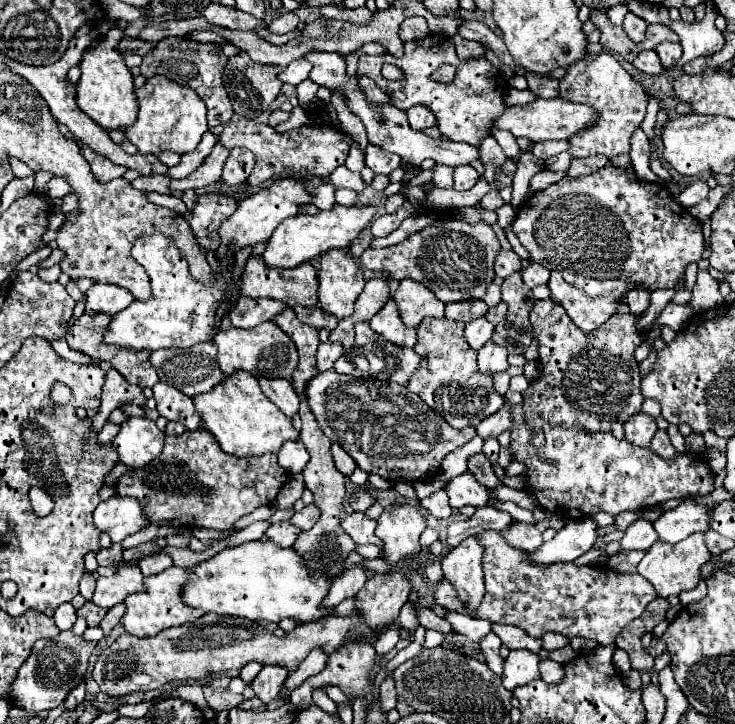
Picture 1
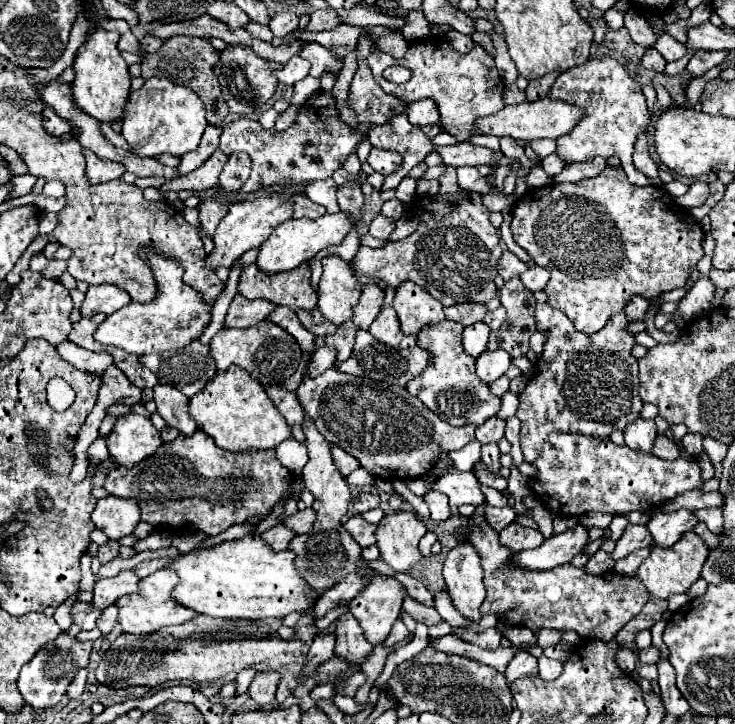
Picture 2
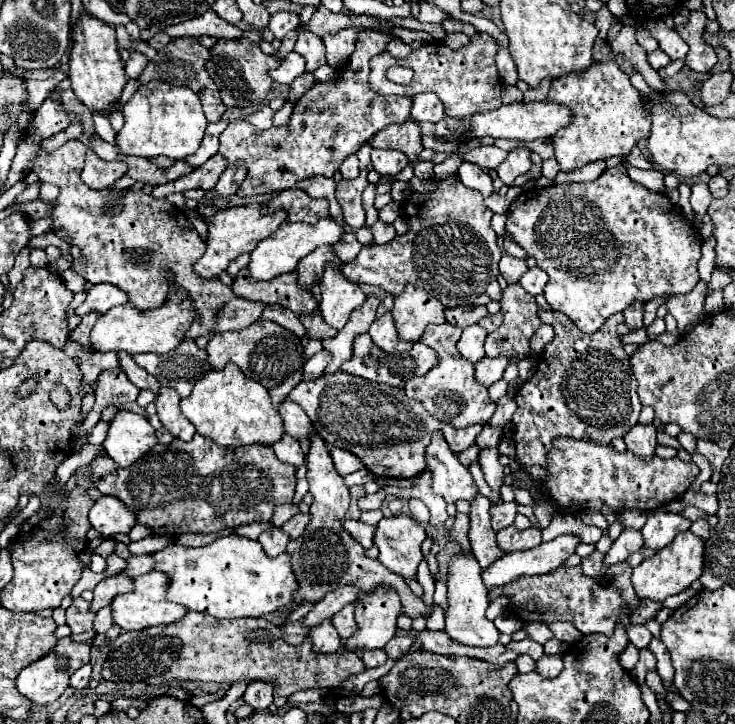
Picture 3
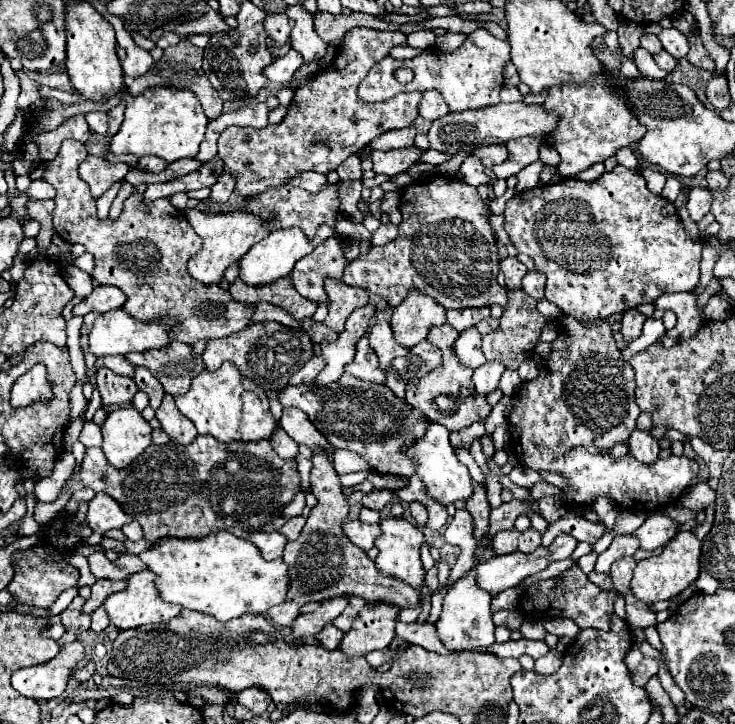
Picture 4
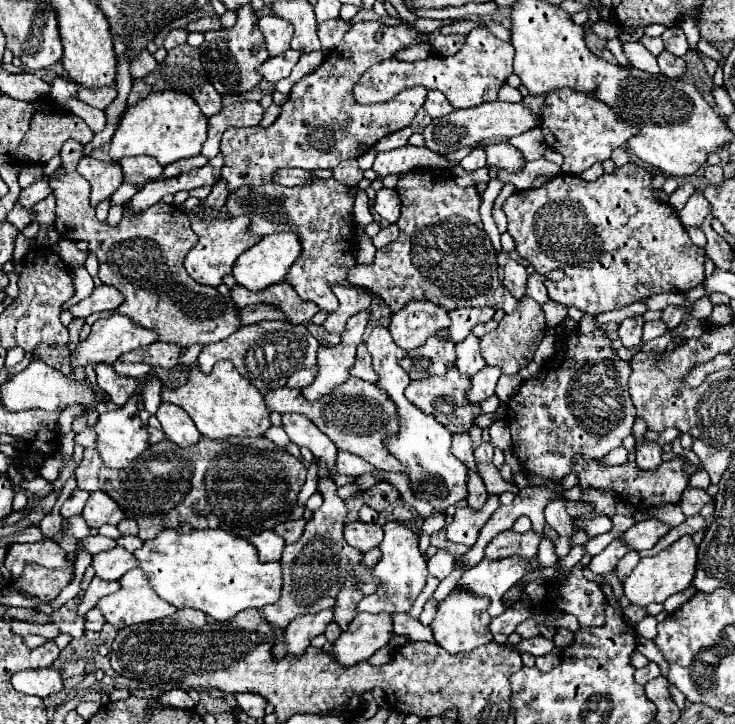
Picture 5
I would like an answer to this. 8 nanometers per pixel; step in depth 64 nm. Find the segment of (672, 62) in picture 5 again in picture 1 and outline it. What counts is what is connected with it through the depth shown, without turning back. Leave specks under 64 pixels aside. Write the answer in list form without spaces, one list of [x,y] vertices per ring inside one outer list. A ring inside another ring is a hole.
[[[644,50],[638,54],[638,58],[632,62],[638,70],[648,72],[648,74],[660,74],[664,70],[664,66],[660,64],[660,58],[656,56],[654,50]]]

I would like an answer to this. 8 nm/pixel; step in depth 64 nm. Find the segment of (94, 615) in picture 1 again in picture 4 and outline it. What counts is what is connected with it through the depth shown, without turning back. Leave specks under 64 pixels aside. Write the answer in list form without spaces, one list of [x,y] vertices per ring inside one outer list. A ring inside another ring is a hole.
[[[70,604],[62,614],[60,614],[62,626],[66,628],[66,632],[72,634],[82,634],[84,630],[88,630],[91,624],[89,614],[82,612],[82,604]]]

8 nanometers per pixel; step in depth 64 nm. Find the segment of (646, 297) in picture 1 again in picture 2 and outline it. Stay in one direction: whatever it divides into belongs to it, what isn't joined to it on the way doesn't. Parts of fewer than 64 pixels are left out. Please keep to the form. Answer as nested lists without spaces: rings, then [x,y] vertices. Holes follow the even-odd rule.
[[[634,296],[634,298],[628,302],[628,306],[624,308],[628,320],[630,320],[630,322],[642,320],[644,314],[646,314],[646,310],[648,310],[648,304],[650,304],[650,300],[646,300],[646,298],[642,298],[642,296]]]

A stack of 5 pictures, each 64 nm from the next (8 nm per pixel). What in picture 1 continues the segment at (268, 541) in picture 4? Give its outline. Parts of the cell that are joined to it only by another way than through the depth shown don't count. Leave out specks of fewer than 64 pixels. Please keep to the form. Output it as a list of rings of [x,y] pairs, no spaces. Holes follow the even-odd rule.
[[[288,520],[280,522],[280,524],[272,524],[266,532],[266,538],[272,540],[274,544],[278,544],[280,548],[290,548],[296,540],[296,536],[300,534],[300,528],[292,526]]]

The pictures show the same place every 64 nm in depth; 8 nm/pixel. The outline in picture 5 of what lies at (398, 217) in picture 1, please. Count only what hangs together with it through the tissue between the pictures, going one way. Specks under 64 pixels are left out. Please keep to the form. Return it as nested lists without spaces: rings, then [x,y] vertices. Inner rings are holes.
[[[390,224],[388,228],[380,230],[380,232],[372,238],[372,242],[374,242],[374,246],[376,246],[376,248],[384,248],[386,244],[394,242],[394,240],[396,240],[396,236],[398,236],[398,226],[396,226],[396,224]]]

